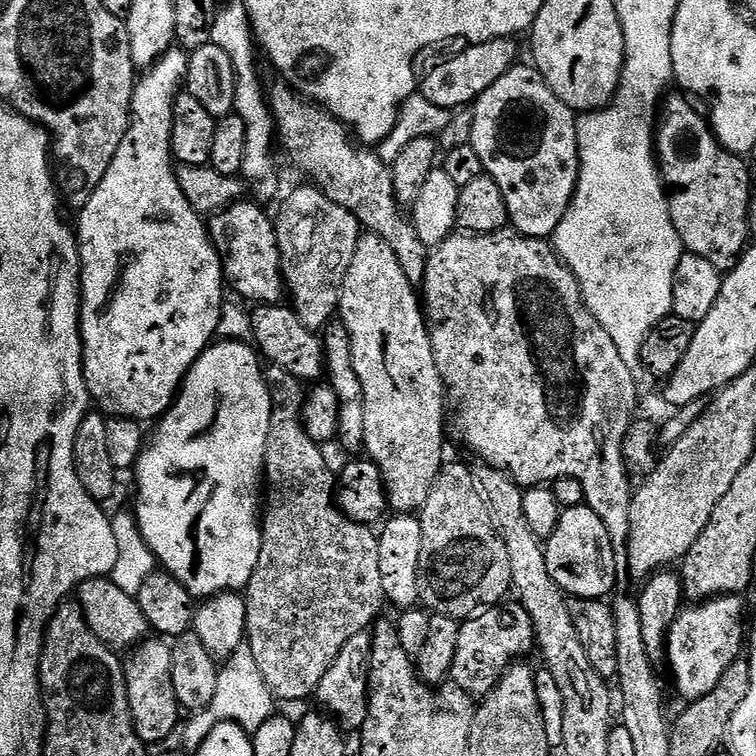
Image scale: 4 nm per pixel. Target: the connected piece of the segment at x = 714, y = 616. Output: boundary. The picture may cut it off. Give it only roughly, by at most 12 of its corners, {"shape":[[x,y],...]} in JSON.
{"shape":[[739,595],[685,607],[666,668],[691,702],[741,659]]}

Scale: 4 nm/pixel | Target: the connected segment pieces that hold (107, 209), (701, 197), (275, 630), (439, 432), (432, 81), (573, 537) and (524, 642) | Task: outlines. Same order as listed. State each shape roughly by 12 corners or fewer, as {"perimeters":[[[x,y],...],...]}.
{"perimeters":[[[188,56],[135,81],[80,212],[91,403],[155,421],[213,343],[219,265],[160,217]],[[683,95],[654,159],[685,253],[736,267],[749,169]],[[272,402],[246,647],[313,695],[384,600],[378,536]],[[361,235],[338,320],[389,509],[446,463],[446,389],[388,243]],[[512,38],[468,44],[418,84],[425,105],[476,103],[517,63]],[[565,508],[544,544],[560,591],[604,600],[616,582],[606,526]],[[524,608],[460,624],[450,680],[487,696],[533,651]]]}

